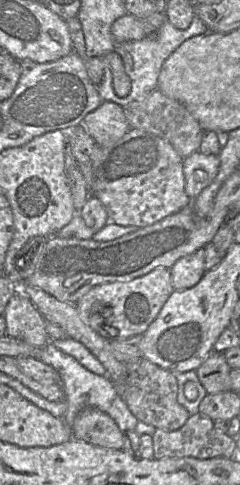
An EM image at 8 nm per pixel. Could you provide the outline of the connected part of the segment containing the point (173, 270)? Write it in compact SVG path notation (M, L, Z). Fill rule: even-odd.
M204 248L177 260L169 269L174 290L186 290L194 287L206 272L204 263Z

